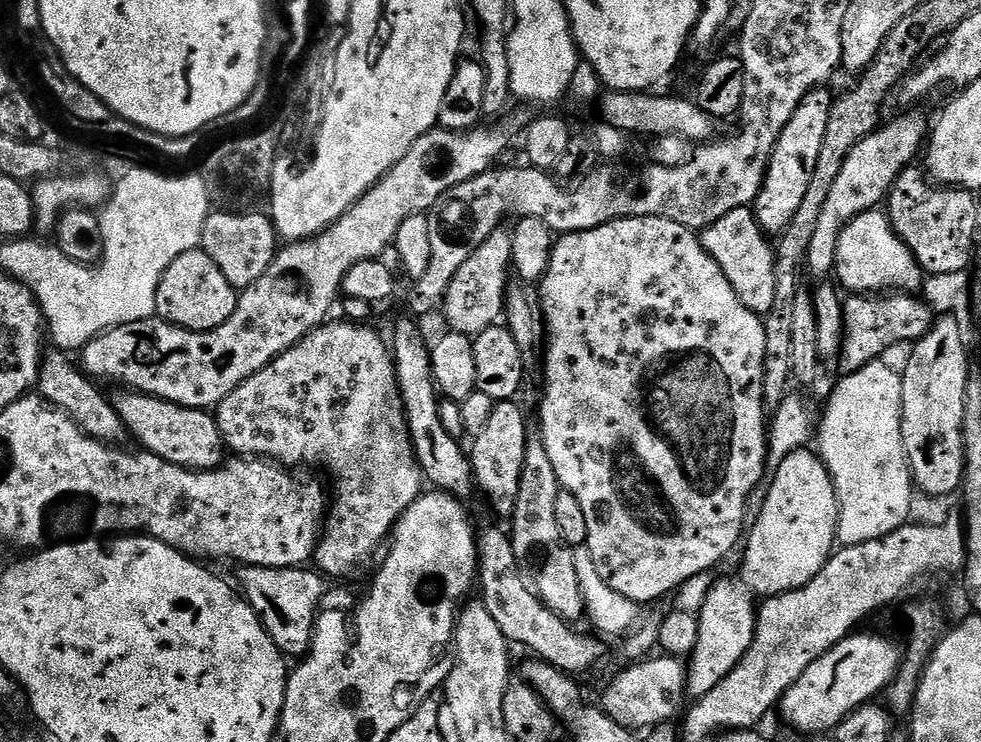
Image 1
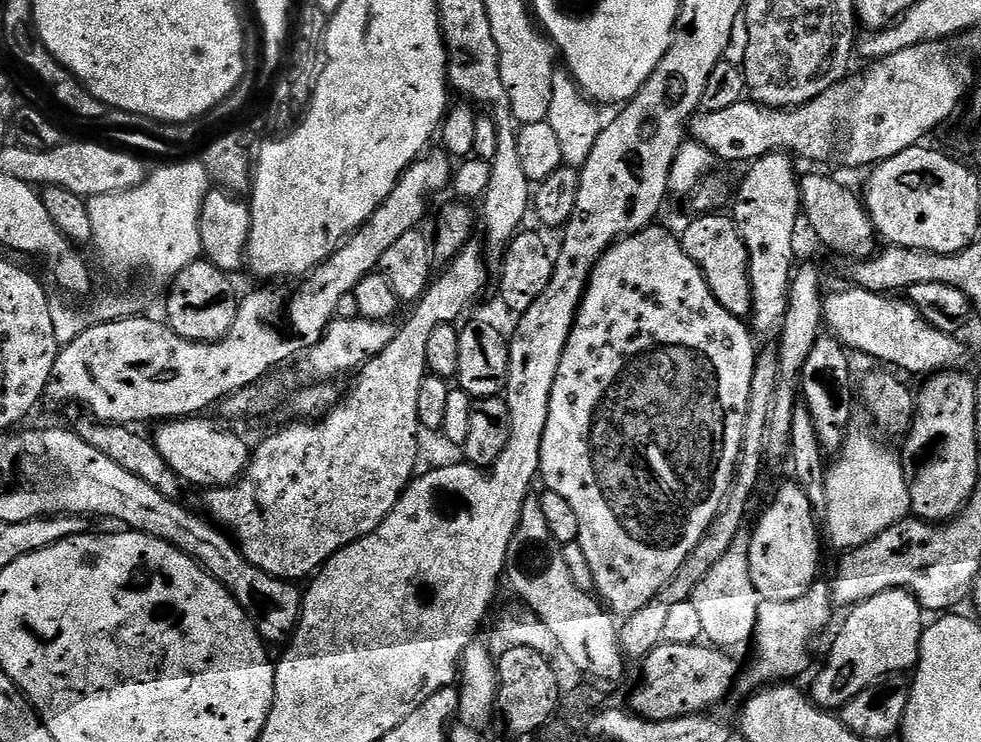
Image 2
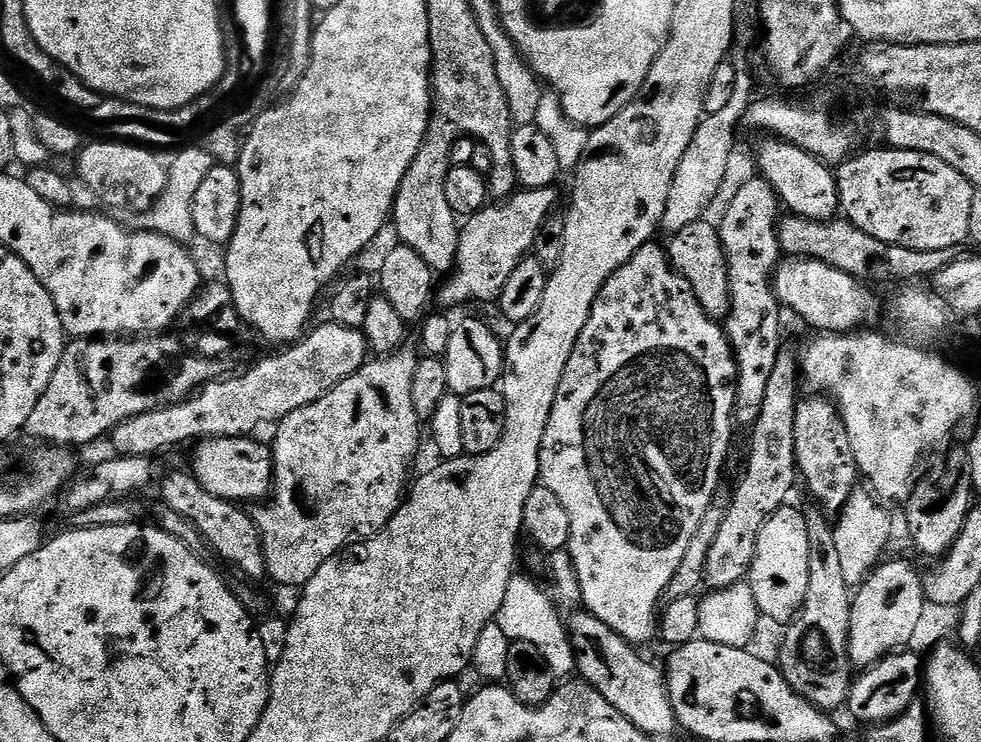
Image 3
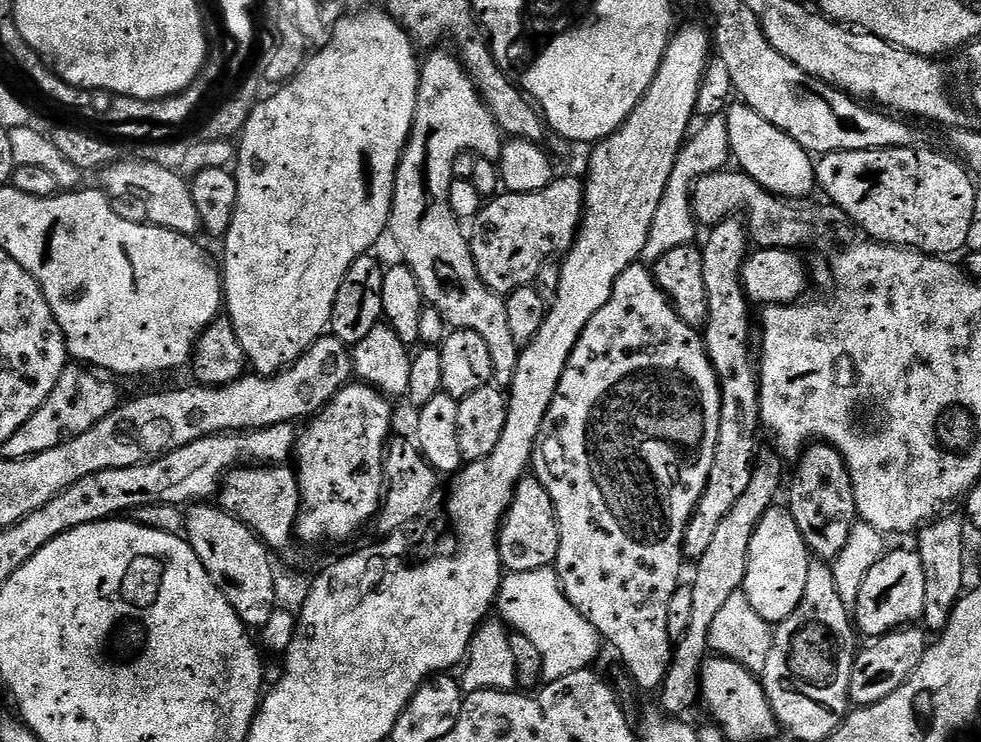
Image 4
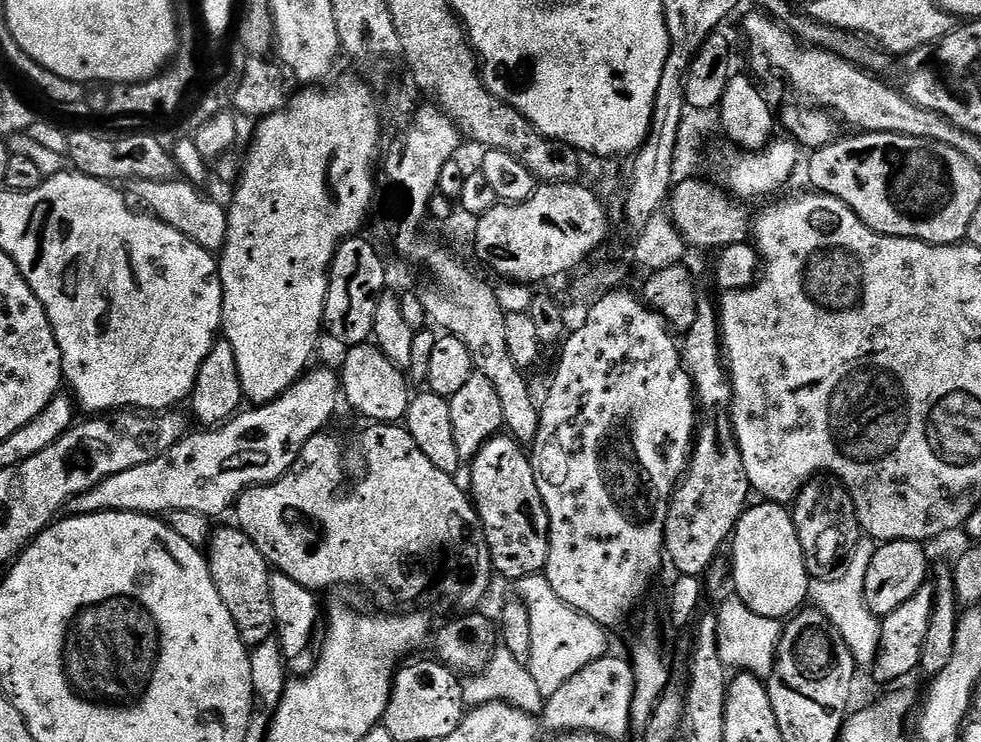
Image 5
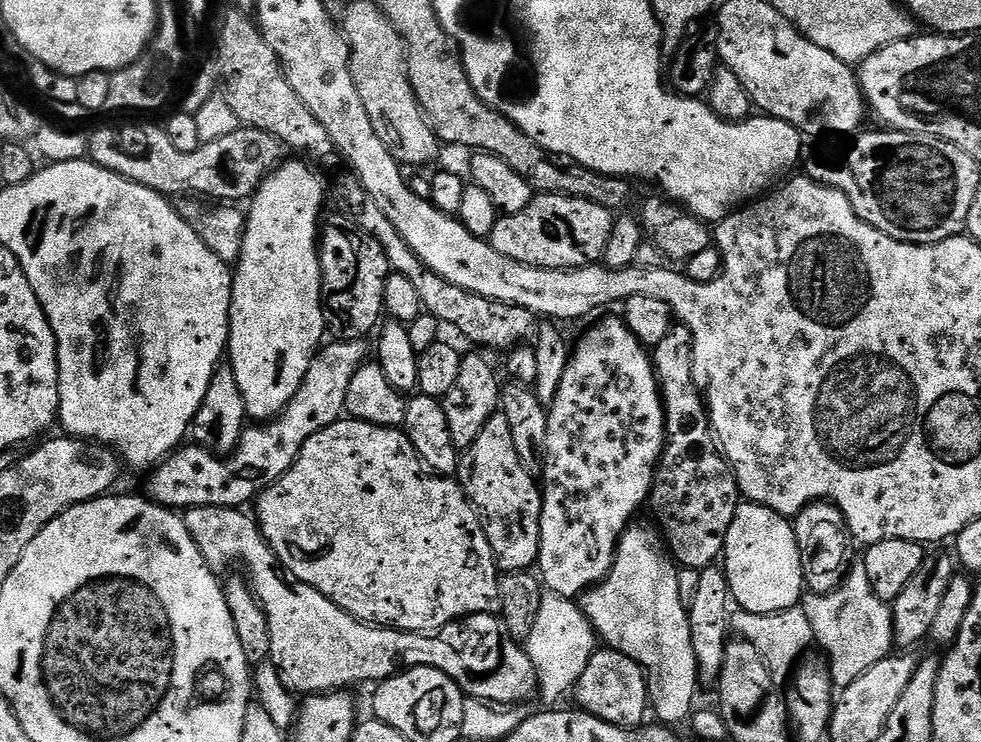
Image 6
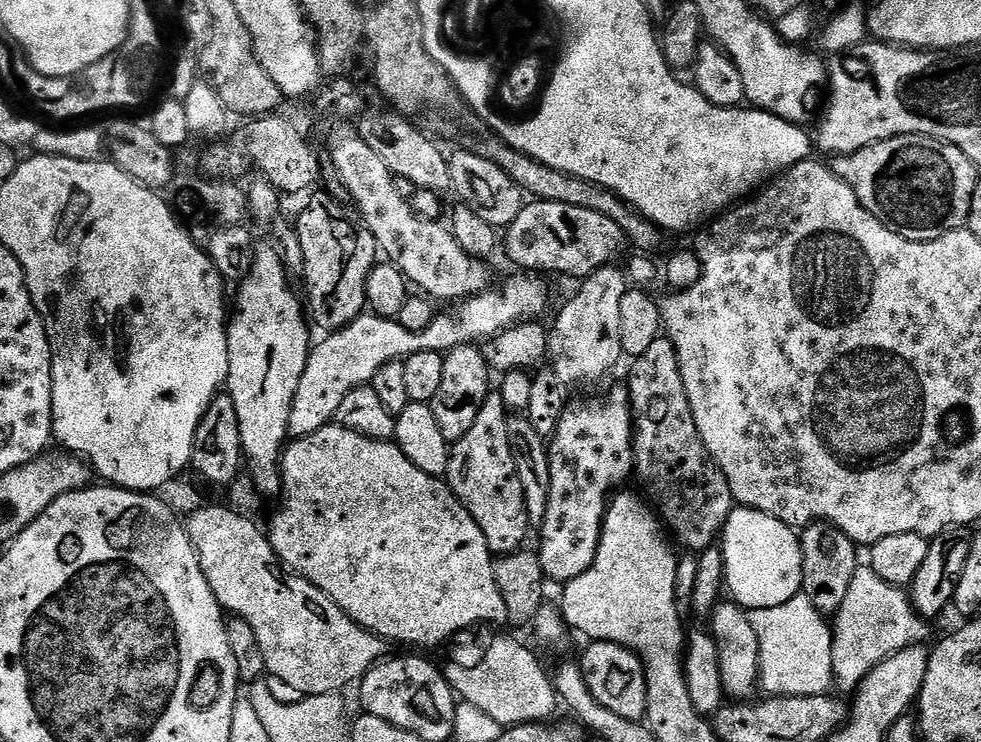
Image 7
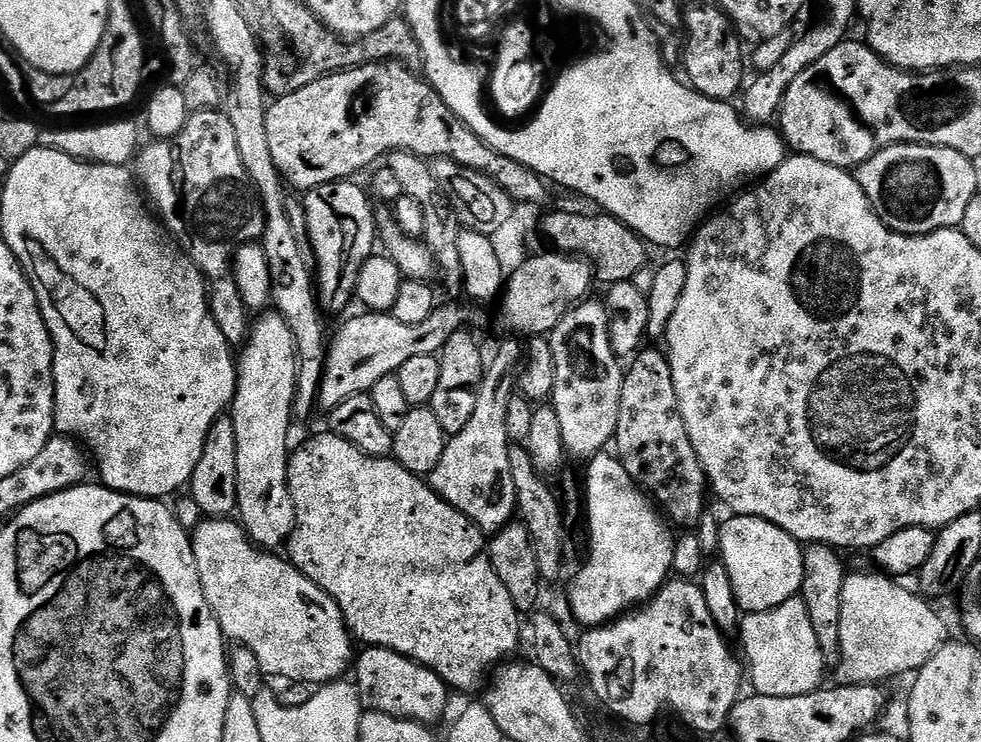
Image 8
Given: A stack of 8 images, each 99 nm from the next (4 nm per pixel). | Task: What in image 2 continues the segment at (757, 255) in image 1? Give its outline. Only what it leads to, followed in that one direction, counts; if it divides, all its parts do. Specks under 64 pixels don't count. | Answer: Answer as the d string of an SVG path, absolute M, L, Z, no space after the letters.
M700 214L692 219L696 220L690 221L684 228L684 236L682 232L679 237L680 245L704 271L714 298L718 298L730 314L747 317L752 310L752 283L748 277L748 251L740 237L739 226L728 214Z

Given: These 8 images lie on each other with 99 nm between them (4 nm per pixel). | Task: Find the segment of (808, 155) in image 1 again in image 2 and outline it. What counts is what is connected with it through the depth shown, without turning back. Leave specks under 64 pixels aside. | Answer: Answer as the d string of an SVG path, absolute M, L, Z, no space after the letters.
M783 151L751 161L740 190L737 194L735 191L733 208L730 208L730 215L739 226L740 237L748 251L748 277L752 283L750 324L757 337L775 337L783 326L788 309L788 286L798 260L794 250L794 230L802 220L802 201L800 180L792 160L793 157Z

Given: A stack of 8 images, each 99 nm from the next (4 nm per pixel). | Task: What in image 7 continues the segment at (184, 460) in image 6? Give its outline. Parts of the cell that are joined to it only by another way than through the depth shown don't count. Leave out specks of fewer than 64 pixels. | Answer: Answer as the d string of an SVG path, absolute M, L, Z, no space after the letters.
M540 274L516 275L520 276L501 288L496 286L478 296L453 303L452 312L441 311L426 330L411 332L400 324L399 319L387 320L375 314L363 314L345 328L325 335L325 340L309 351L302 382L298 382L298 394L294 394L290 414L289 437L309 436L333 423L338 406L342 406L342 398L346 398L350 390L371 385L374 374L378 374L384 364L403 362L419 352L447 354L463 344L487 342L525 320L540 320L548 308L548 284L544 281L547 279Z

